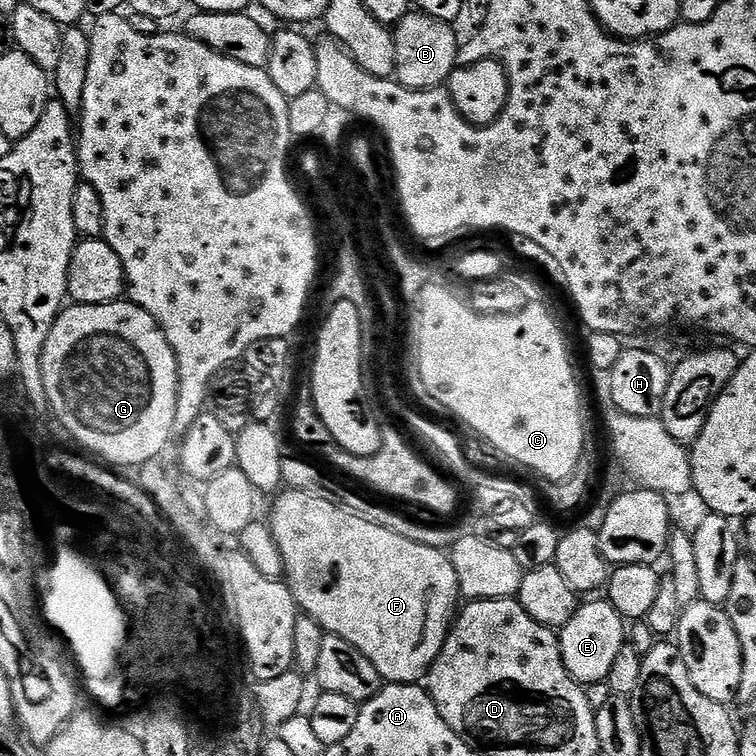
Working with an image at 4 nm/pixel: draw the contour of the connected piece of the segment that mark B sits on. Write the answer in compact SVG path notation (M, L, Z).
M410 10L394 26L396 38L395 79L404 88L439 88L458 64L458 47L450 24Z

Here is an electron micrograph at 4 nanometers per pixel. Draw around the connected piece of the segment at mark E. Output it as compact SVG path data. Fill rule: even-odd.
M606 598L589 600L592 600L589 604L581 603L577 607L576 613L570 618L570 622L566 622L558 632L564 669L581 686L603 685L610 674L610 666L614 666L618 654L626 646L626 640L624 640L626 621L624 617L618 614L618 610Z

